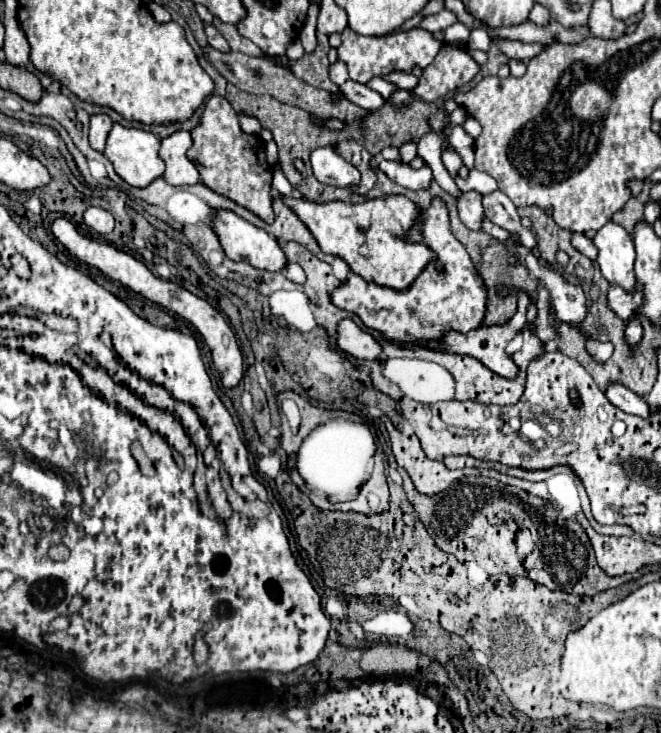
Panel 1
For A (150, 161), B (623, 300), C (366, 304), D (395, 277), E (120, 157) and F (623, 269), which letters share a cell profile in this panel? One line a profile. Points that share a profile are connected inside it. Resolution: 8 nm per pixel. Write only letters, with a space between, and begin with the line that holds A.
A E
B
C
D
F

